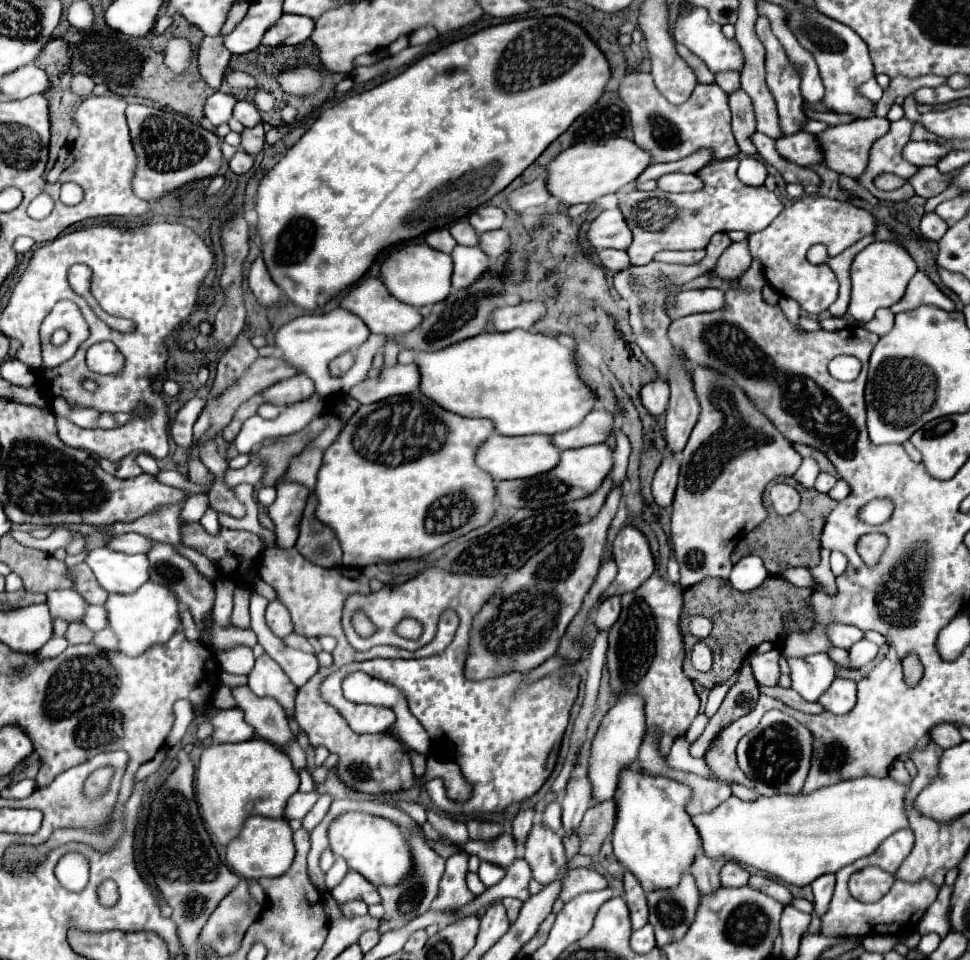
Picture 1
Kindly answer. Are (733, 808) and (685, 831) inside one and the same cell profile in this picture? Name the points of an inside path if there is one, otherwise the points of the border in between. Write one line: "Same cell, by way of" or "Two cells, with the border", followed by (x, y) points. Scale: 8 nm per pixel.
Two cells, with the border (691, 816), (692, 823), (696, 826), (696, 829), (698, 830), (700, 837), (702, 838), (702, 853)

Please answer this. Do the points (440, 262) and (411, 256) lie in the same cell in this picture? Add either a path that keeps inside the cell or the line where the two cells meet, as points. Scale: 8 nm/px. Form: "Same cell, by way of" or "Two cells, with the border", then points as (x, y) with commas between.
Same cell, by way of (424, 271)

